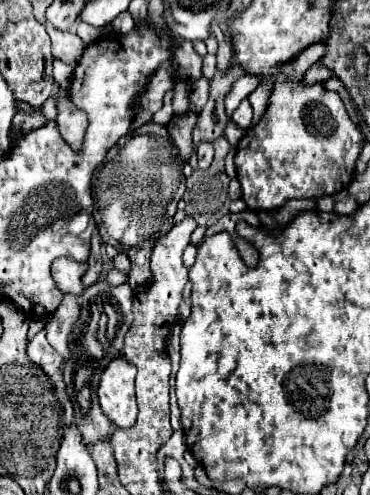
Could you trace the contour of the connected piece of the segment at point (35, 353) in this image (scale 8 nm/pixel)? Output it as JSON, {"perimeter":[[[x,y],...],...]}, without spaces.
{"perimeter":[[[40,331],[32,341],[28,341],[28,357],[34,361],[38,367],[42,367],[48,375],[54,375],[60,371],[62,357],[52,349],[52,345],[46,341],[46,333]]]}

